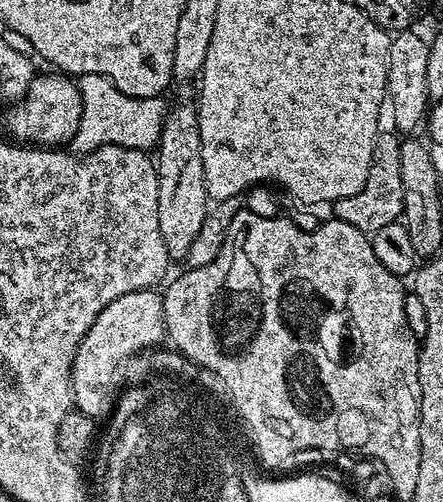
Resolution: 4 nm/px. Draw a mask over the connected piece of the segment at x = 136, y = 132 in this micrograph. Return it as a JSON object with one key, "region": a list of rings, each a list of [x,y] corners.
{"region":[[[101,75],[79,76],[78,86],[82,97],[82,117],[76,136],[70,140],[73,152],[87,153],[99,147],[133,147],[139,151],[148,151],[160,142],[166,114],[163,98],[130,97]]]}

